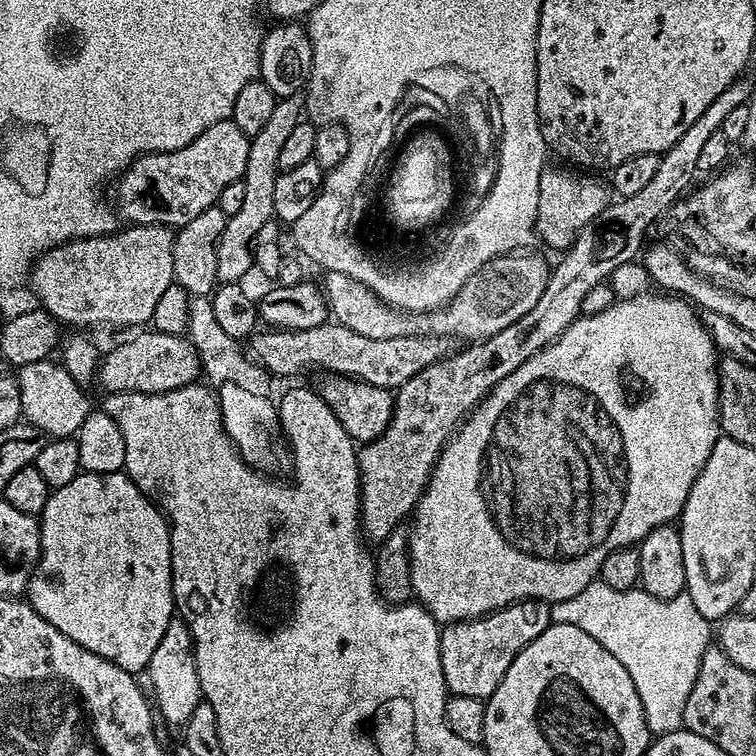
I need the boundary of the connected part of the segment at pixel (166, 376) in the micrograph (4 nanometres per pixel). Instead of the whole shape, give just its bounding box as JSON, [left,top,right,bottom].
[98,330,202,396]

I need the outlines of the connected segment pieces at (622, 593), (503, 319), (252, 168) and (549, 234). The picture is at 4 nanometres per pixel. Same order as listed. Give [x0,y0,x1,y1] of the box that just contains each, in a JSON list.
[[551,578,710,736],[322,250,550,342],[218,95,304,284],[536,166,612,252]]

